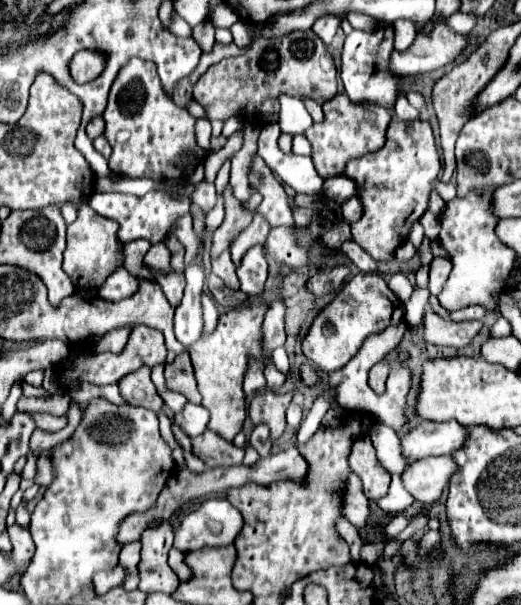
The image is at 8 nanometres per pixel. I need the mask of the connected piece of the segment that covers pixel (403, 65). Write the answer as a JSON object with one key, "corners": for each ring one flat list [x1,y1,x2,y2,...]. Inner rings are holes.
{"corners":[[434,16,434,20,436,20,436,28,430,36,416,38,412,46,404,52,392,50,388,62,390,74,404,78,418,72,432,72,460,58,462,50,466,48,466,36,458,36,450,32,440,22,442,16]]}

